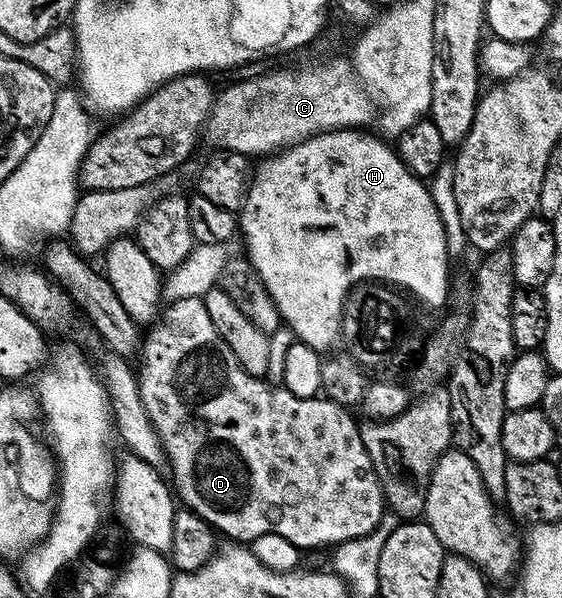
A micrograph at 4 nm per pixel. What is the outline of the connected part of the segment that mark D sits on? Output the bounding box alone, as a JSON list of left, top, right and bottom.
[140,299,388,553]

